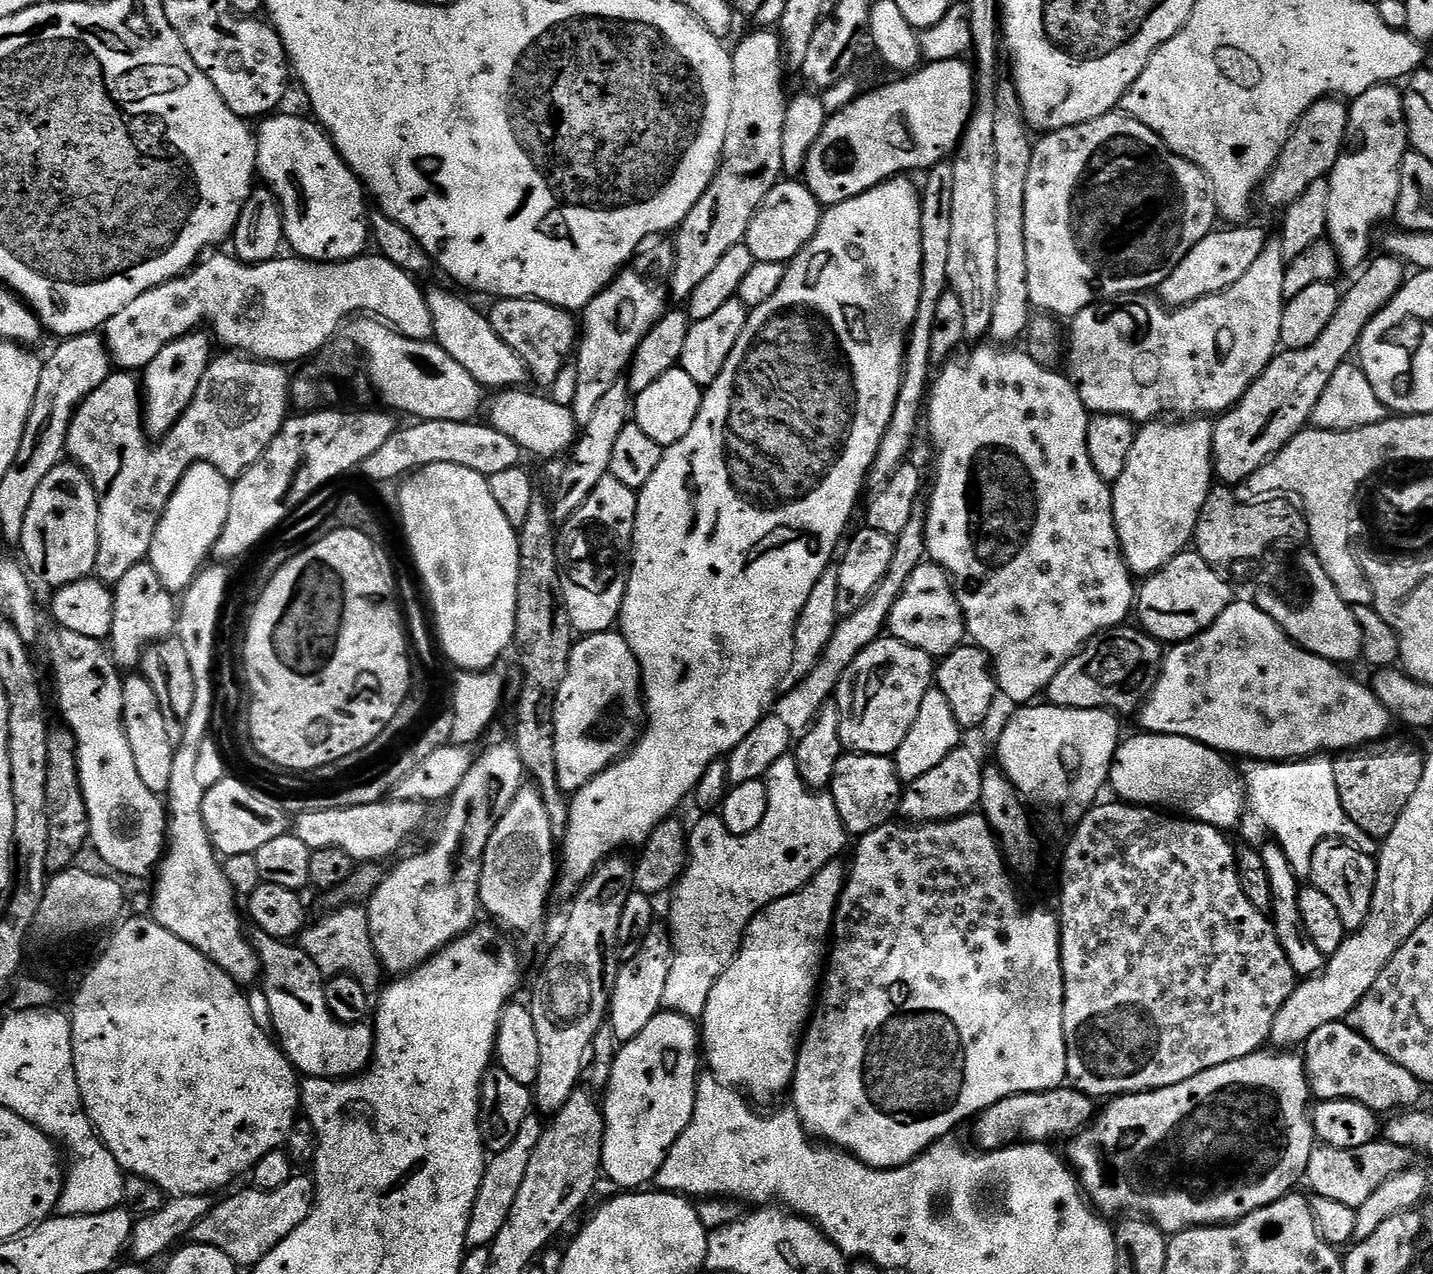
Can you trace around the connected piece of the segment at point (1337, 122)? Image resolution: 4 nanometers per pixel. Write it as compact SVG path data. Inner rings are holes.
M1325 98L1310 106L1306 114L1292 129L1290 138L1282 146L1276 165L1269 172L1267 180L1259 189L1258 196L1272 208L1283 210L1294 203L1314 182L1323 180L1332 173L1332 167L1344 152L1344 139L1348 129L1349 105L1340 98Z

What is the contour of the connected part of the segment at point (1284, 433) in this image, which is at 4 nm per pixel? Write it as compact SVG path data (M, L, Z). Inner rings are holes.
M1380 254L1374 260L1357 275L1361 276L1349 286L1348 292L1346 288L1341 295L1338 310L1334 310L1334 318L1330 318L1326 330L1318 334L1318 342L1305 348L1277 351L1266 370L1262 370L1260 377L1248 387L1240 403L1229 408L1213 423L1212 470L1221 485L1243 485L1267 460L1309 427L1314 406L1318 406L1326 386L1330 386L1336 376L1338 366L1349 363L1351 356L1348 355L1357 351L1364 327L1404 285L1404 261L1387 254Z

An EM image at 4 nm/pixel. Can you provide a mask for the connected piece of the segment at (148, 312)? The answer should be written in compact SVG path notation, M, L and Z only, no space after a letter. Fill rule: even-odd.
M216 254L205 255L199 263L189 268L184 275L177 276L175 280L166 282L160 288L155 288L138 298L134 298L134 302L130 302L130 306L126 306L126 310L118 310L118 314L114 314L114 318L108 320L108 323L102 329L102 335L104 343L108 345L108 355L117 369L143 370L147 364L154 362L154 358L158 358L158 350L162 350L162 346L174 342L179 336L185 336L187 332L197 331L201 326L207 326L210 329L217 345L225 344L228 347L225 349L231 350L233 353L243 354L254 360L266 360L281 366L288 366L291 360L304 360L307 356L312 356L315 352L322 351L324 347L325 351L333 343L334 337L339 333L342 325L353 318L359 317L361 314L367 314L369 317L383 320L395 332L402 334L406 338L414 338L415 340L433 339L432 319L430 318L430 308L425 289L423 287L420 289L416 285L417 277L413 273L407 272L406 269L400 268L394 262L388 261L386 257L379 254L373 254L373 256L363 254L354 257L352 260L344 260L340 263L316 263L312 260L299 258L291 258L292 260L277 258L275 260L267 260L261 264L243 264L232 254L228 254L228 256L212 255Z

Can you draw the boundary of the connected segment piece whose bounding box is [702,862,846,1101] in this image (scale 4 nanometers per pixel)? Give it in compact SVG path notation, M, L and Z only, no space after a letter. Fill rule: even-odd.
M833 862L818 872L803 888L800 888L797 892L790 893L789 896L782 897L780 900L775 900L774 903L769 904L767 908L760 911L749 922L748 928L744 932L744 940L740 943L740 951L736 953L736 957L732 959L730 966L722 974L722 978L718 978L718 982L714 982L714 990L710 990L710 998L706 1002L706 1010L702 1017L703 1055L704 1052L708 1055L708 1064L712 1067L709 1068L711 1075L715 1076L722 1084L739 1086L753 1101L772 1100L775 1096L782 1095L783 1092L785 1095L791 1089L792 1075L796 1073L798 1037L801 1035L802 1026L807 1025L814 1011L814 997L818 992L818 981L822 976L822 965L826 960L826 945L829 943L832 934L832 919L836 913L836 901L839 900L840 894L844 889L845 879L845 865L842 866L840 862Z

